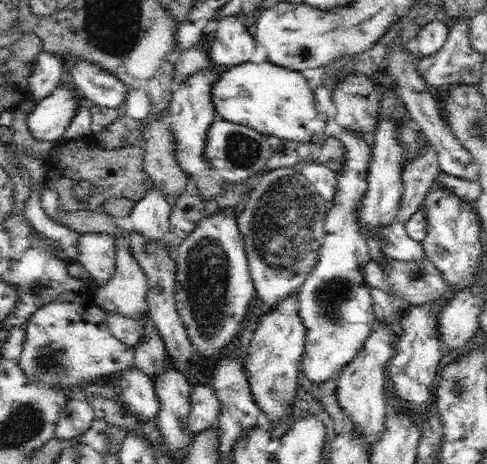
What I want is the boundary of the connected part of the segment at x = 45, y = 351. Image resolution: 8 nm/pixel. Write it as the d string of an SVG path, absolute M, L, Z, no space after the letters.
M92 287L64 291L30 316L22 351L16 359L30 383L66 389L100 379L116 381L118 376L134 367L135 350L110 333L107 314L94 303L94 295Z

